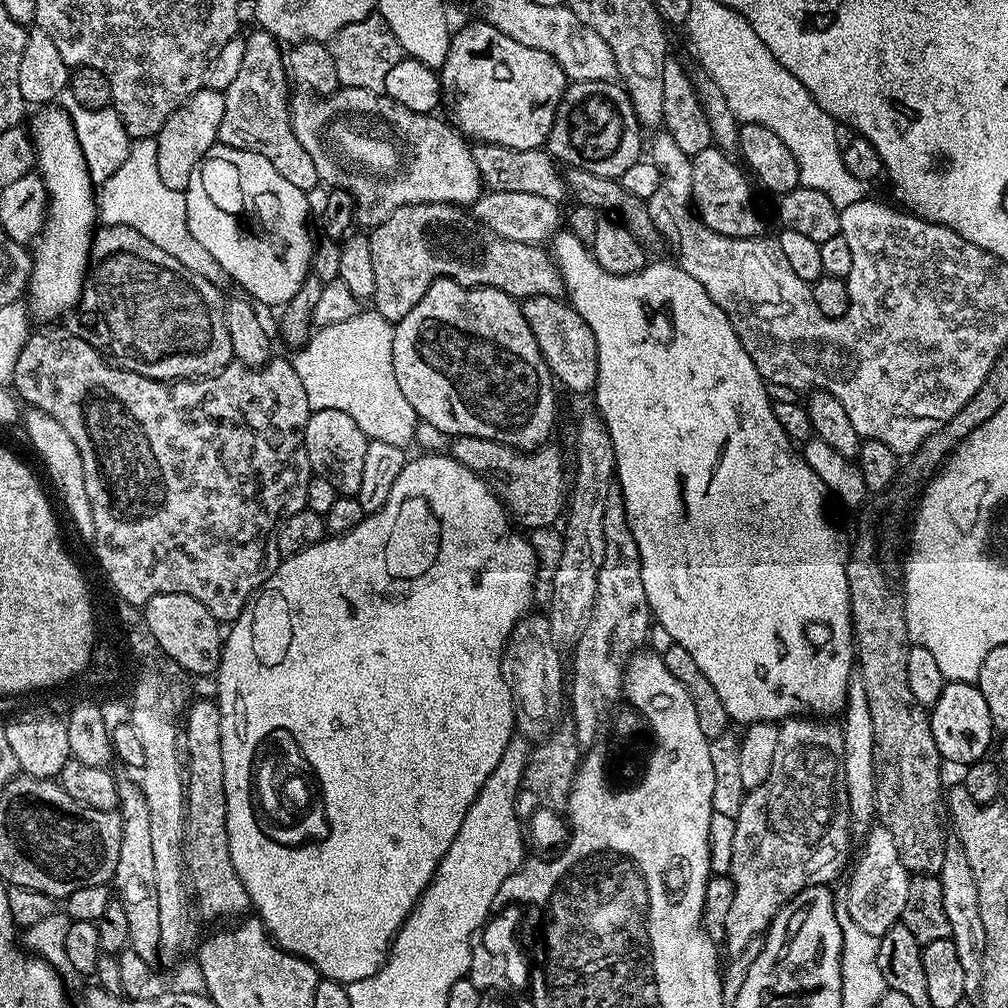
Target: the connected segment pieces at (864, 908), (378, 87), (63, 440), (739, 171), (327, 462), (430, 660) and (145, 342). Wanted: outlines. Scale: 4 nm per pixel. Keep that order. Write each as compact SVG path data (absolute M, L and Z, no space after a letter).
M882 826L873 827L863 837L864 853L851 865L852 877L848 880L848 893L842 900L850 918L866 930L866 934L882 937L890 926L901 923L906 910L906 894L910 894L910 874L906 866L902 866L902 858L898 858L898 846L894 846L894 838L890 830Z
M373 14L338 30L328 44L330 54L334 58L334 70L338 70L338 78L345 88L370 90L383 93L386 86L386 74L394 70L394 66L402 58L402 49L398 38L390 30L390 26L379 14Z
M28 406L22 412L22 425L32 448L44 459L44 468L72 519L72 524L85 538L91 538L94 534L94 510L90 510L90 498L86 494L86 474L82 470L82 454L78 454L78 446L74 446L74 438L62 430L59 422L54 422L50 414L42 410Z
M715 146L691 157L694 211L702 223L718 234L728 235L732 239L759 237L765 230L759 214L756 213L756 204L752 201L753 181L749 173L732 159L729 153L722 152Z
M315 410L306 422L304 445L313 473L326 478L341 496L355 497L358 486L362 486L362 466L366 463L368 441L358 422L354 422L350 414L342 414L342 410Z
M420 454L417 460L409 459L405 463L402 474L398 474L398 479L394 481L394 490L390 490L390 498L386 498L386 506L382 506L377 512L367 513L364 519L346 534L329 535L322 542L281 559L274 574L240 611L240 617L231 621L229 628L232 629L229 632L227 629L226 639L222 644L220 667L214 676L214 680L217 680L215 695L218 697L222 714L222 770L226 786L226 830L230 842L230 858L234 862L234 870L238 870L238 878L242 878L242 886L246 886L249 905L254 912L256 908L255 915L263 922L265 932L285 952L301 956L312 963L323 979L337 980L339 984L346 986L350 982L370 978L384 965L397 931L432 880L436 868L440 865L440 859L444 857L446 850L450 850L450 842L454 842L458 826L462 826L462 818L466 818L466 812L470 810L478 790L482 790L486 778L490 778L494 766L498 766L502 754L506 754L506 746L512 741L516 728L516 715L512 709L512 692L504 681L500 660L504 657L508 637L515 630L516 622L531 609L528 607L531 606L532 595L536 592L536 572L538 573L538 565L531 539L523 531L513 527L508 513L504 511L504 505L492 493L486 481L478 474L466 470L466 466L462 466L462 462L458 462L450 454Z
M103 225L95 229L92 237L92 250L88 253L88 275L84 281L84 292L80 295L78 303L79 311L84 311L84 320L88 328L96 337L91 337L90 343L105 357L111 358L119 367L127 372L142 374L146 378L155 380L194 380L201 376L212 376L215 372L221 372L227 364L233 363L232 347L230 346L230 334L226 334L226 318L224 317L225 297L220 297L217 285L213 281L202 278L202 274L196 274L194 270L188 270L182 266L177 258L166 254L161 247L154 246L149 239L138 234L137 230L128 226Z

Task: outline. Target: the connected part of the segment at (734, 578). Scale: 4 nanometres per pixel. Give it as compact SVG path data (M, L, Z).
M560 230L552 237L550 255L556 271L560 273L567 303L571 304L594 334L598 352L595 411L614 446L614 480L620 497L624 499L624 513L630 534L634 534L634 542L638 542L642 586L646 586L648 608L652 611L655 623L664 627L671 643L681 644L690 650L690 658L698 662L698 670L710 678L710 686L714 686L718 698L722 698L729 721L736 723L737 720L740 726L747 726L783 722L808 713L816 718L832 718L835 712L836 715L843 713L848 702L848 683L854 679L852 607L846 578L850 548L847 543L844 545L839 530L824 513L826 489L822 479L810 468L782 426L778 426L778 418L772 409L774 401L768 396L769 385L754 365L749 363L747 352L738 340L729 318L722 309L716 308L714 299L710 298L702 284L685 275L679 266L669 268L666 264L648 262L641 272L635 274L610 274L598 266L589 245L580 242L569 230Z

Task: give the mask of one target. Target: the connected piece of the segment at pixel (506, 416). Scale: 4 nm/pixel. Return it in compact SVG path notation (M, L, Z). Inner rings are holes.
M436 280L422 294L422 302L406 314L406 318L395 321L392 333L392 361L394 362L394 378L398 378L398 387L402 394L406 394L406 402L414 406L417 417L421 421L436 427L449 438L457 436L477 436L478 438L490 438L499 444L505 444L511 448L519 448L522 452L530 452L533 448L541 447L549 443L552 427L556 424L556 392L552 389L554 377L542 354L538 350L538 342L534 342L534 334L524 317L524 309L518 303L517 297L508 296L497 288L463 288L453 280Z

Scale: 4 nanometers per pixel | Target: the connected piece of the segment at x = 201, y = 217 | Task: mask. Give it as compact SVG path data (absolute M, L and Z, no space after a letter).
M213 147L190 174L190 182L183 194L188 215L190 234L199 245L222 266L224 276L245 288L247 295L257 305L283 306L298 294L304 279L310 275L312 264L312 236L304 223L308 220L309 197L298 186L286 182L262 154L254 154L245 148Z

